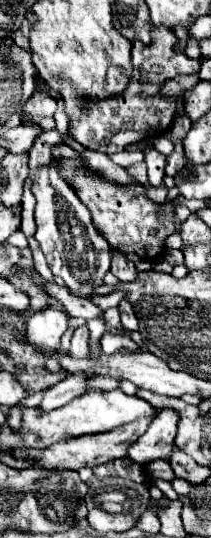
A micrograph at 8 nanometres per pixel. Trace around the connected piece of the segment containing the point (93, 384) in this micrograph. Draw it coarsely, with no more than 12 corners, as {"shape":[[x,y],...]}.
{"shape":[[95,376],[88,380],[90,390],[111,391],[122,380],[110,376]]}

